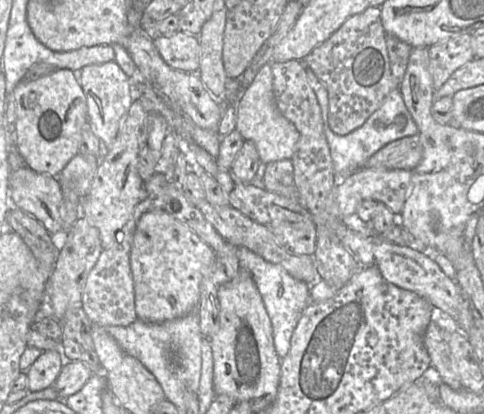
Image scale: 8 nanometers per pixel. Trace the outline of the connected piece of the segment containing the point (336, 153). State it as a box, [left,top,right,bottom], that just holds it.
[305,66,418,179]

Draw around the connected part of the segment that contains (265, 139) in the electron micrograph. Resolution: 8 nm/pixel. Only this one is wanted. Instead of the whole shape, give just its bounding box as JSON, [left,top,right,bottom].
[235,64,299,164]

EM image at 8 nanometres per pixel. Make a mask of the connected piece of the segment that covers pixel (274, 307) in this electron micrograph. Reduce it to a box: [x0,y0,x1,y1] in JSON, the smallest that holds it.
[237,247,310,359]

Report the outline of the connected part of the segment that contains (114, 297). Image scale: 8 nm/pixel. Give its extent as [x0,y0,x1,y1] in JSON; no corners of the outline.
[81,169,166,326]

